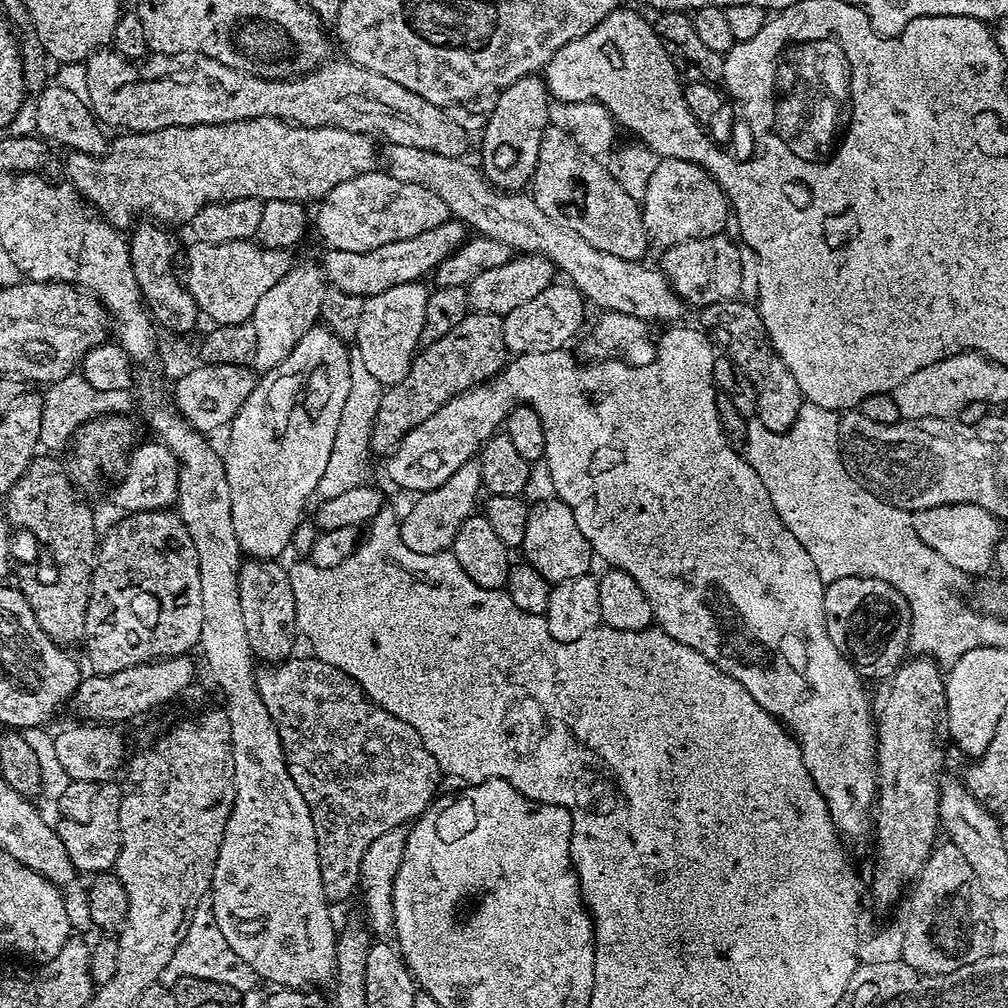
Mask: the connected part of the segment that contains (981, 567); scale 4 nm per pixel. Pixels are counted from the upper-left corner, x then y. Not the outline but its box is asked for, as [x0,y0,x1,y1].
[911,504,1001,574]

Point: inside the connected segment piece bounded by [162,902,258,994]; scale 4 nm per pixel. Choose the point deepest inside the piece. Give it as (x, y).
(204, 953)

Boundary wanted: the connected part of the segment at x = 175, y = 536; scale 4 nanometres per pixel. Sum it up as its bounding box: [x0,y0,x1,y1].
[82,510,202,676]

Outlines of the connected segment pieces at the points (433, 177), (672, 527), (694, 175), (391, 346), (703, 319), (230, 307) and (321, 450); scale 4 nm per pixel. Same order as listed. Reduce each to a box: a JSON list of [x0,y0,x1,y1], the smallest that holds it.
[[382,143,686,326],[386,326,877,837],[642,158,730,246],[354,283,429,386],[699,298,806,432],[182,240,290,325],[222,326,353,560]]

